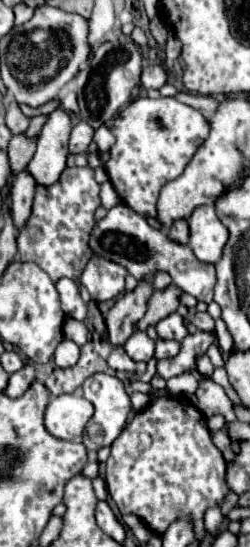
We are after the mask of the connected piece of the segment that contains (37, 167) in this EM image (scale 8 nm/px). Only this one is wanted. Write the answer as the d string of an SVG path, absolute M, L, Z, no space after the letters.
M58 108L48 116L38 138L38 148L34 158L28 162L26 170L32 174L34 182L40 186L52 186L58 182L68 158L68 134L72 130L70 116Z

